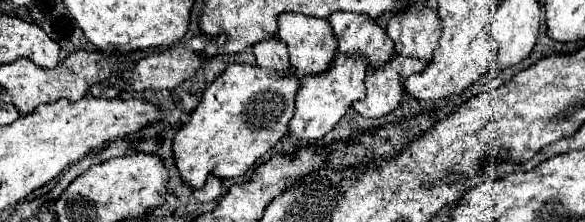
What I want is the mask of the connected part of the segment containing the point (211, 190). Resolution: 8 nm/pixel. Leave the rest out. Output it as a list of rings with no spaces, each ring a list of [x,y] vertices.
[[[207,176],[207,182],[201,190],[193,190],[193,196],[199,202],[213,202],[215,198],[221,196],[221,180],[215,176]]]

